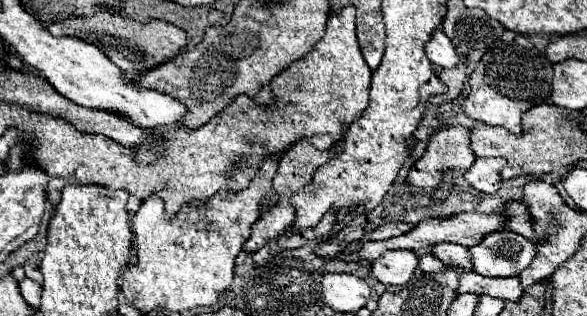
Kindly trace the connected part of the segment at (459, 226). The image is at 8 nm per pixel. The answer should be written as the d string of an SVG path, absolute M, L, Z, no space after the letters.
M462 212L458 216L446 218L446 220L434 220L434 218L426 218L422 222L418 222L410 232L406 232L404 236L396 236L392 240L382 240L382 242L364 242L362 248L350 256L340 256L340 260L346 262L372 262L376 260L384 250L420 250L420 248L428 248L434 244L442 244L442 242L452 242L452 244L462 244L462 246L476 246L476 242L482 242L482 238L486 238L492 232L500 232L506 228L506 218L502 214L480 214L480 212Z

